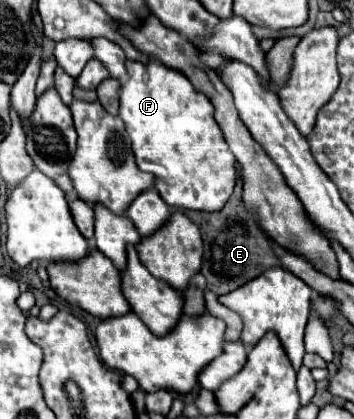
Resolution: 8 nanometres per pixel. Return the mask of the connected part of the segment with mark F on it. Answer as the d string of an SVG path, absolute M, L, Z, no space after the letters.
M127 61L129 81L121 85L121 107L119 115L125 121L125 129L131 137L131 149L135 153L137 167L155 175L155 189L169 207L197 209L197 211L219 211L227 203L235 187L235 157L229 151L227 141L223 141L221 129L213 119L213 105L195 93L187 77L171 73L171 69L161 69L155 61L141 65L139 61Z

